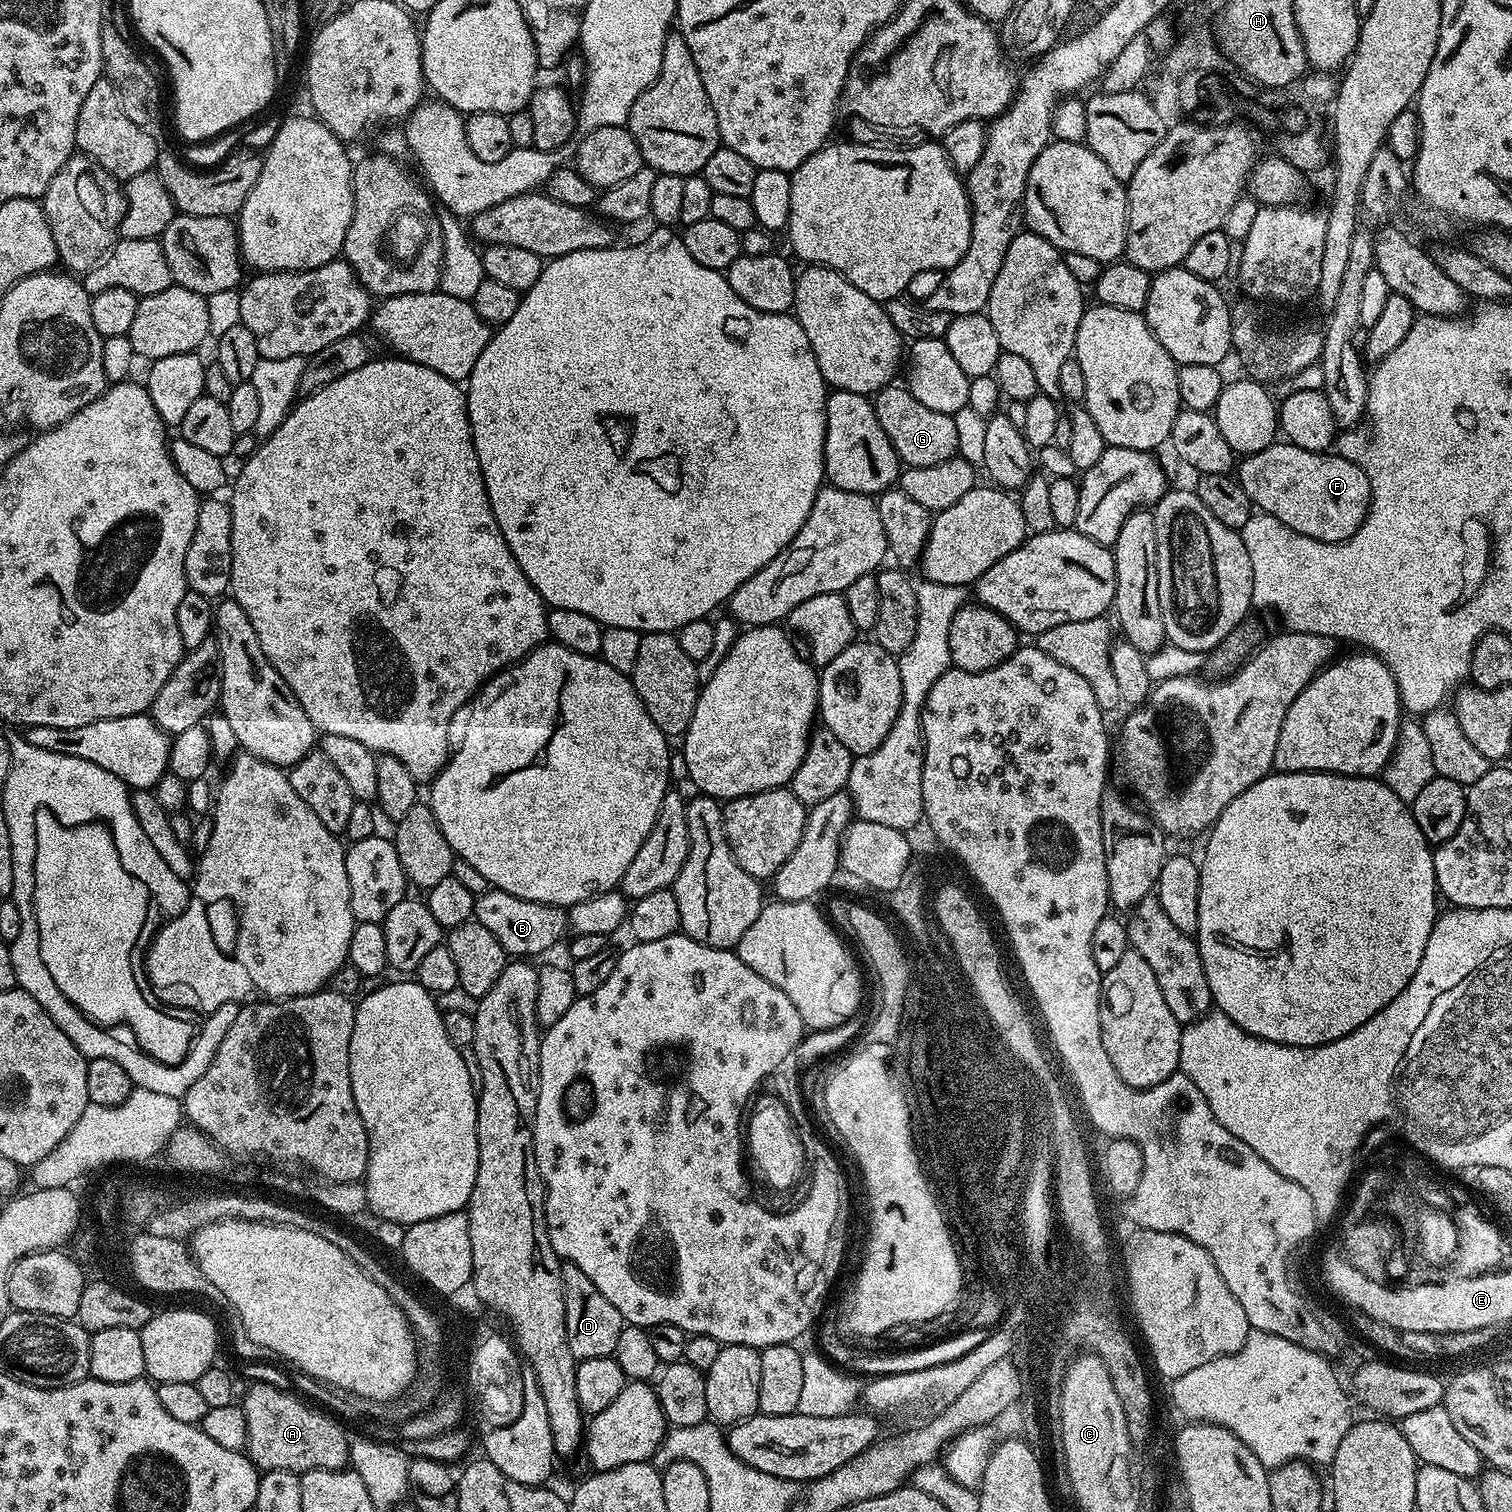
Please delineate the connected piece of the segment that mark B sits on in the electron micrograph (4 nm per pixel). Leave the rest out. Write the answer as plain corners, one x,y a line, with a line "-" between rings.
489,887
488,891
476,896
474,918
498,942
502,942
504,951
512,958
536,958
548,952
560,939
565,939
564,932
569,931
568,914
563,907
554,904
539,904
514,894
506,894
501,888

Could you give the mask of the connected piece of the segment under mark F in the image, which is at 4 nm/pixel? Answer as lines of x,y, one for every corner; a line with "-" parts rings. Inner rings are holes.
1277,442
1258,450
1258,454
1243,457
1234,476
1259,511
1278,518
1278,522
1311,540
1333,544
1349,540
1360,529
1372,491
1367,474
1355,459
1332,455

